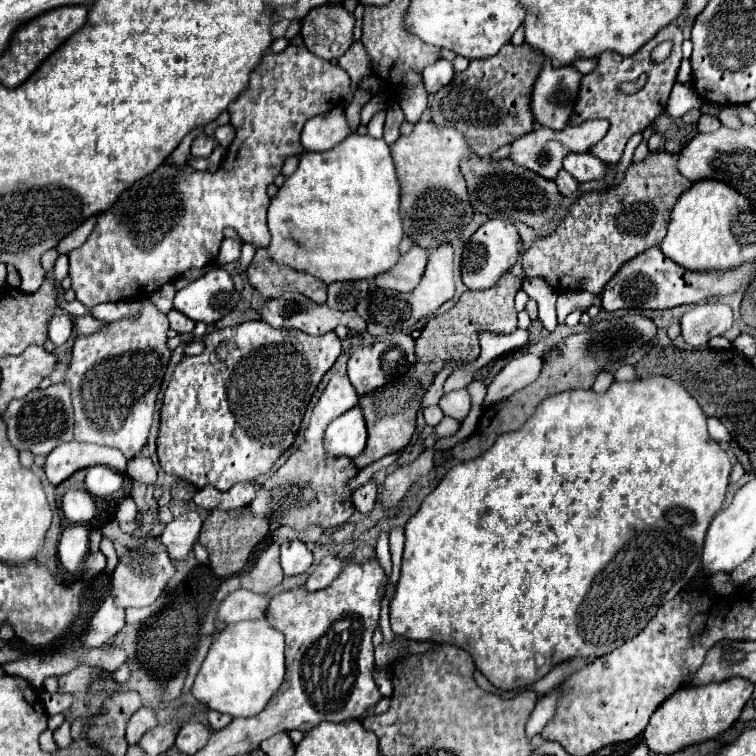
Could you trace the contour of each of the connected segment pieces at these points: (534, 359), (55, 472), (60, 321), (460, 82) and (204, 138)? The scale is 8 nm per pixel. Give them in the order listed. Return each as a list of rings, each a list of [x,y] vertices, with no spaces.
[[[524,353],[520,357],[514,357],[488,385],[488,395],[484,399],[484,405],[496,403],[512,395],[514,391],[520,391],[522,387],[530,385],[538,375],[544,365],[544,359],[540,355]]]
[[[68,441],[60,443],[56,449],[50,451],[46,457],[46,477],[52,485],[60,485],[64,479],[68,479],[78,469],[86,469],[92,465],[106,465],[120,473],[126,471],[126,457],[112,447],[94,445],[94,443],[78,443]]]
[[[62,313],[62,315],[52,317],[50,323],[48,323],[48,339],[50,339],[56,347],[64,345],[64,343],[70,339],[72,331],[74,331],[74,323],[72,323],[72,319],[70,319],[68,313]]]
[[[506,43],[494,57],[470,61],[466,71],[456,73],[452,83],[432,97],[434,123],[462,131],[476,155],[490,157],[516,137],[534,131],[536,123],[530,109],[530,93],[542,65],[544,55],[528,47],[528,43],[520,47]]]
[[[200,135],[194,139],[192,143],[192,155],[194,157],[210,157],[210,153],[214,151],[214,139],[208,135]]]

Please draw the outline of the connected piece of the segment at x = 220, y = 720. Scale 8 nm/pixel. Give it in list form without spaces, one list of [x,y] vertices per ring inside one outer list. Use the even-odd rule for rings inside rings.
[[[208,711],[208,721],[214,729],[224,729],[226,725],[232,723],[232,717],[224,715],[224,713],[218,713],[218,711]]]

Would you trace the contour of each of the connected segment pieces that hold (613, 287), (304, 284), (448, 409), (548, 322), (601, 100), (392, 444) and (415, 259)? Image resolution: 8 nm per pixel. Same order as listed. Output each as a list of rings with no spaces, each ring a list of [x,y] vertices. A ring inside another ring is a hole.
[[[658,247],[640,253],[636,259],[624,263],[624,267],[604,285],[600,293],[602,307],[606,311],[616,309],[670,309],[684,303],[700,303],[710,297],[730,295],[734,293],[750,275],[754,273],[752,267],[744,267],[744,271],[734,271],[732,275],[692,275],[692,271],[680,271],[676,263],[664,259]]]
[[[266,247],[256,249],[256,255],[248,267],[248,281],[264,299],[280,297],[286,291],[296,291],[296,293],[310,297],[316,303],[326,303],[326,283],[324,281],[308,273],[278,265],[268,255]]]
[[[458,389],[458,391],[446,393],[440,399],[440,409],[444,411],[444,415],[462,421],[470,411],[470,395],[468,395],[468,391],[466,389]]]
[[[526,277],[522,289],[530,295],[530,299],[534,299],[538,303],[538,319],[542,321],[542,325],[548,331],[554,331],[558,325],[556,309],[554,309],[558,293],[544,279],[536,279],[536,277],[534,279]]]
[[[670,23],[664,29],[660,29],[656,33],[656,37],[652,37],[642,49],[638,49],[630,57],[624,57],[624,55],[618,55],[618,53],[612,53],[612,51],[606,51],[604,55],[598,57],[596,71],[584,75],[584,79],[582,79],[580,99],[576,103],[576,115],[572,115],[572,125],[578,125],[578,123],[588,121],[588,119],[608,119],[610,121],[610,131],[606,133],[606,137],[600,143],[596,143],[590,149],[592,155],[596,155],[598,159],[602,159],[608,165],[616,165],[618,159],[622,157],[622,151],[624,151],[628,139],[634,133],[642,133],[652,123],[652,119],[656,119],[656,115],[660,115],[660,111],[666,109],[668,95],[672,91],[672,85],[676,81],[676,73],[678,73],[678,67],[680,67],[680,61],[682,61],[680,47],[682,47],[682,31],[676,25]],[[662,41],[672,41],[672,53],[666,61],[656,63],[650,57],[650,53]],[[642,73],[648,75],[646,85],[632,95],[622,93],[620,85],[630,83],[630,81],[638,81],[638,77]]]
[[[508,271],[490,289],[462,293],[458,305],[454,305],[448,313],[438,315],[442,319],[430,319],[428,325],[422,329],[420,337],[416,339],[416,363],[410,367],[410,371],[406,371],[404,377],[390,381],[384,387],[360,397],[360,409],[368,429],[368,443],[366,443],[366,449],[354,459],[354,465],[358,469],[364,469],[390,453],[398,453],[410,443],[416,431],[416,413],[424,393],[428,391],[434,377],[438,375],[438,371],[442,371],[442,367],[448,361],[478,359],[480,331],[510,335],[518,329],[518,319],[516,319],[518,313],[514,309],[514,295],[520,291],[520,283],[522,283],[522,277]]]
[[[414,245],[406,255],[402,255],[400,263],[392,271],[386,271],[384,275],[376,277],[376,285],[382,289],[412,291],[424,275],[424,269],[428,265],[428,255],[430,255],[428,249]]]

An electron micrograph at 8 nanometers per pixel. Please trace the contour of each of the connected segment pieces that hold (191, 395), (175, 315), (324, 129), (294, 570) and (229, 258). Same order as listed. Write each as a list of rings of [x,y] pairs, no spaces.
[[[246,321],[246,323],[240,323],[236,327],[224,327],[224,329],[214,331],[214,333],[208,333],[204,337],[204,345],[206,345],[206,349],[204,349],[202,355],[184,357],[176,365],[174,377],[172,377],[166,393],[164,393],[164,405],[162,405],[162,413],[160,413],[160,433],[158,433],[158,461],[160,461],[160,467],[166,473],[188,481],[188,483],[196,485],[198,489],[202,489],[204,485],[212,485],[220,491],[228,491],[236,483],[250,481],[250,479],[256,479],[256,477],[268,473],[272,469],[272,465],[278,461],[278,457],[286,449],[292,447],[292,443],[296,439],[296,433],[300,429],[304,411],[306,411],[306,407],[308,407],[322,375],[334,365],[334,361],[340,355],[340,339],[336,337],[334,331],[326,333],[326,335],[312,337],[312,335],[304,335],[304,333],[292,331],[292,329],[274,329],[266,321]]]
[[[176,309],[168,311],[168,319],[170,319],[170,327],[172,327],[174,331],[178,331],[178,333],[192,331],[192,329],[194,329],[194,325],[196,325],[192,319],[188,319],[186,315],[180,315]]]
[[[340,107],[316,115],[306,121],[302,131],[302,147],[306,151],[328,151],[348,137],[348,123]]]
[[[288,541],[280,545],[280,565],[284,575],[300,575],[312,565],[312,553],[302,541]]]
[[[236,237],[236,239],[224,239],[216,263],[218,263],[220,267],[224,267],[224,265],[228,265],[228,263],[238,261],[238,257],[240,257],[240,247],[242,247],[242,243],[240,243],[238,237]]]

